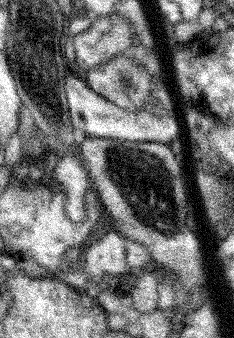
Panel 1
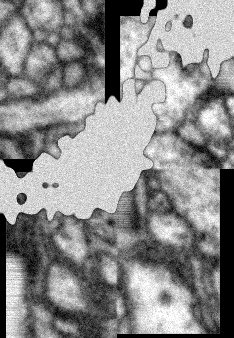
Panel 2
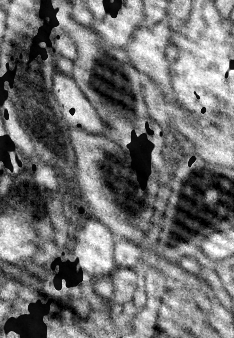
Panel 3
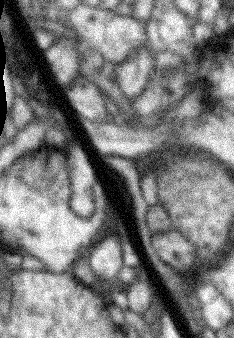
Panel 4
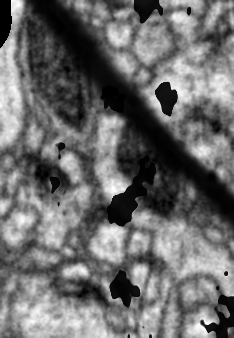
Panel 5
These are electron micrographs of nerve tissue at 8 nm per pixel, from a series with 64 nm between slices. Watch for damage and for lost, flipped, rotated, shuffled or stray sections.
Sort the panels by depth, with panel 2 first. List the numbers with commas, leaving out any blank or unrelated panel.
2, 4, 1, 5, 3

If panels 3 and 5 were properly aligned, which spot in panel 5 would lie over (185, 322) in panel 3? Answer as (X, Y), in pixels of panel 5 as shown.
(206, 305)

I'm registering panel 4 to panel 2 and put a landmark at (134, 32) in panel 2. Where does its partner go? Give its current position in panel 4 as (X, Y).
(28, 173)

